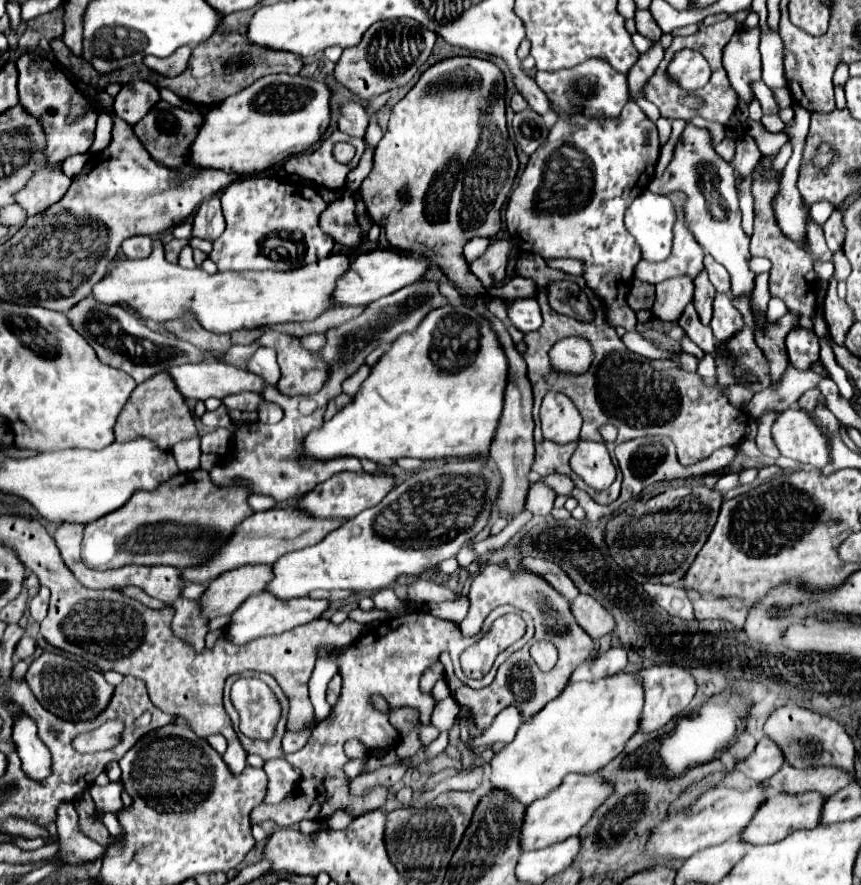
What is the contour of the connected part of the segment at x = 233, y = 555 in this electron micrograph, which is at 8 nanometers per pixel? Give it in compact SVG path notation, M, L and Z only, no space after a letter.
M291 506L275 508L275 510L267 510L267 512L255 512L235 530L231 540L227 540L223 544L223 548L209 562L205 562L203 566L197 566L197 568L185 568L183 578L187 582L209 582L209 580L217 578L219 574L227 572L229 568L239 568L243 564L273 564L285 552L293 552L293 550L317 544L319 540L323 540L323 536L327 536L341 524L345 524L345 520L315 518L315 516L307 514L305 510L291 508Z

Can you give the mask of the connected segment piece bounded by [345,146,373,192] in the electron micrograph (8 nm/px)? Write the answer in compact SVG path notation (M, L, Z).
M367 146L367 148L365 148L365 154L363 154L363 158L361 158L361 162L359 162L359 166L353 168L353 170L347 174L345 188L347 188L349 192L359 190L361 180L365 180L365 176L367 176L369 170L371 170L371 164L373 164L373 148Z

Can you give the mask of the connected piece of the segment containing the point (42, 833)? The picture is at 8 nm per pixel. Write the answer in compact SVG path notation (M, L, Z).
M7 818L3 824L3 832L7 834L15 834L15 836L25 836L25 838L48 838L46 830L39 828L37 824L31 824L27 820L15 820L15 818Z

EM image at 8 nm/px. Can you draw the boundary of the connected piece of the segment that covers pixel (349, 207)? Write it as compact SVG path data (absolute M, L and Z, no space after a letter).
M347 192L343 194L343 198L327 206L319 224L329 236L333 236L335 242L343 246L353 248L353 246L359 246L363 240L363 232L355 218L355 202L353 202L353 196Z

